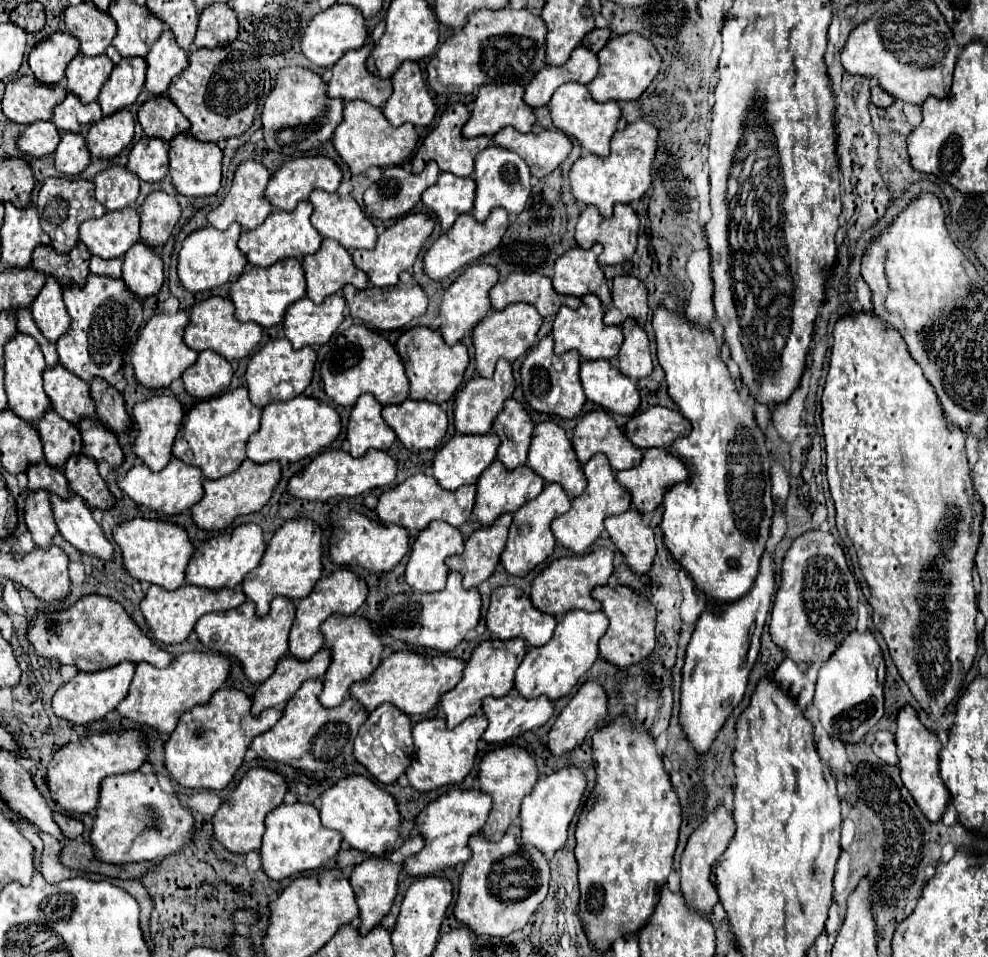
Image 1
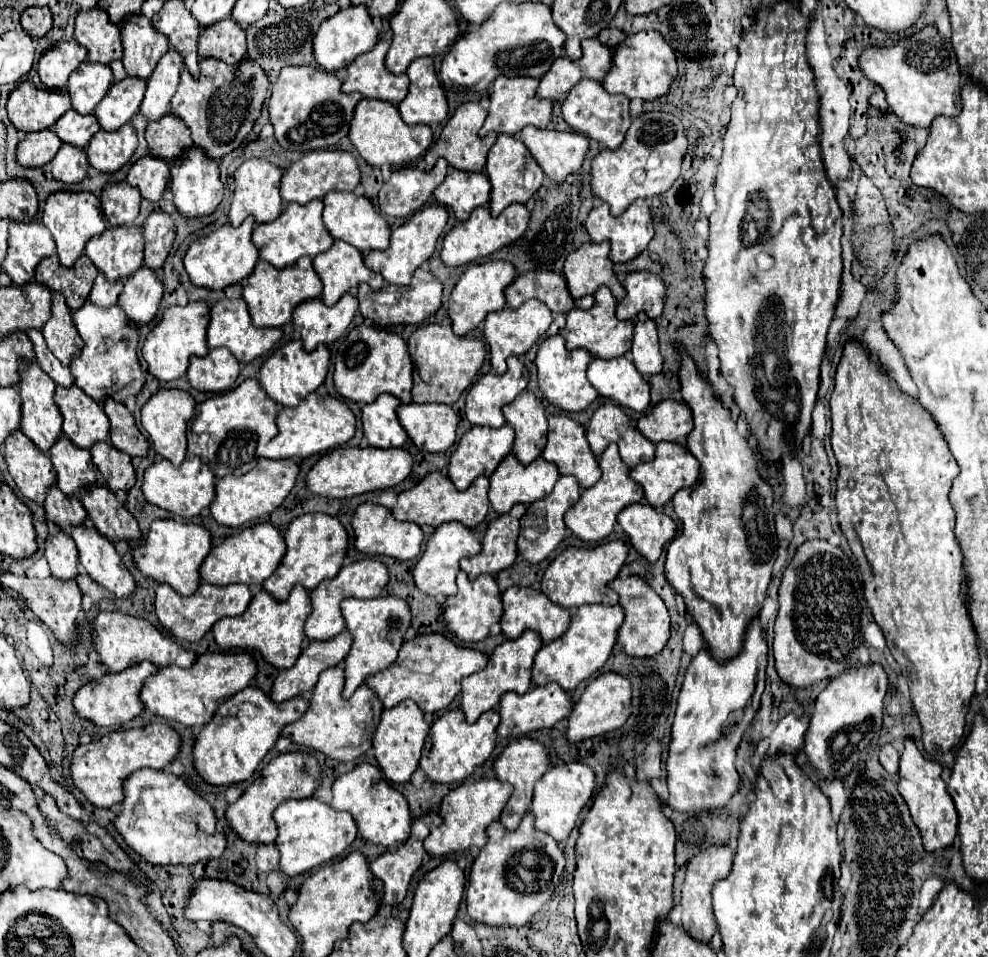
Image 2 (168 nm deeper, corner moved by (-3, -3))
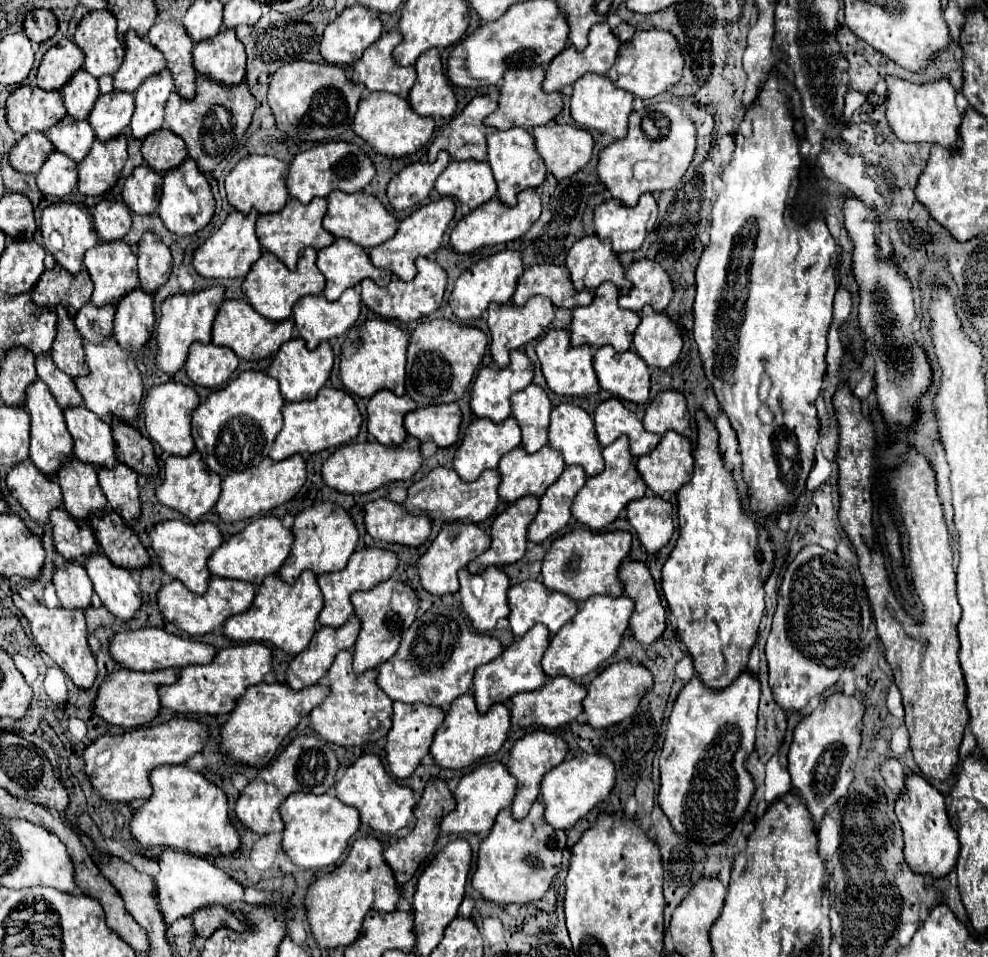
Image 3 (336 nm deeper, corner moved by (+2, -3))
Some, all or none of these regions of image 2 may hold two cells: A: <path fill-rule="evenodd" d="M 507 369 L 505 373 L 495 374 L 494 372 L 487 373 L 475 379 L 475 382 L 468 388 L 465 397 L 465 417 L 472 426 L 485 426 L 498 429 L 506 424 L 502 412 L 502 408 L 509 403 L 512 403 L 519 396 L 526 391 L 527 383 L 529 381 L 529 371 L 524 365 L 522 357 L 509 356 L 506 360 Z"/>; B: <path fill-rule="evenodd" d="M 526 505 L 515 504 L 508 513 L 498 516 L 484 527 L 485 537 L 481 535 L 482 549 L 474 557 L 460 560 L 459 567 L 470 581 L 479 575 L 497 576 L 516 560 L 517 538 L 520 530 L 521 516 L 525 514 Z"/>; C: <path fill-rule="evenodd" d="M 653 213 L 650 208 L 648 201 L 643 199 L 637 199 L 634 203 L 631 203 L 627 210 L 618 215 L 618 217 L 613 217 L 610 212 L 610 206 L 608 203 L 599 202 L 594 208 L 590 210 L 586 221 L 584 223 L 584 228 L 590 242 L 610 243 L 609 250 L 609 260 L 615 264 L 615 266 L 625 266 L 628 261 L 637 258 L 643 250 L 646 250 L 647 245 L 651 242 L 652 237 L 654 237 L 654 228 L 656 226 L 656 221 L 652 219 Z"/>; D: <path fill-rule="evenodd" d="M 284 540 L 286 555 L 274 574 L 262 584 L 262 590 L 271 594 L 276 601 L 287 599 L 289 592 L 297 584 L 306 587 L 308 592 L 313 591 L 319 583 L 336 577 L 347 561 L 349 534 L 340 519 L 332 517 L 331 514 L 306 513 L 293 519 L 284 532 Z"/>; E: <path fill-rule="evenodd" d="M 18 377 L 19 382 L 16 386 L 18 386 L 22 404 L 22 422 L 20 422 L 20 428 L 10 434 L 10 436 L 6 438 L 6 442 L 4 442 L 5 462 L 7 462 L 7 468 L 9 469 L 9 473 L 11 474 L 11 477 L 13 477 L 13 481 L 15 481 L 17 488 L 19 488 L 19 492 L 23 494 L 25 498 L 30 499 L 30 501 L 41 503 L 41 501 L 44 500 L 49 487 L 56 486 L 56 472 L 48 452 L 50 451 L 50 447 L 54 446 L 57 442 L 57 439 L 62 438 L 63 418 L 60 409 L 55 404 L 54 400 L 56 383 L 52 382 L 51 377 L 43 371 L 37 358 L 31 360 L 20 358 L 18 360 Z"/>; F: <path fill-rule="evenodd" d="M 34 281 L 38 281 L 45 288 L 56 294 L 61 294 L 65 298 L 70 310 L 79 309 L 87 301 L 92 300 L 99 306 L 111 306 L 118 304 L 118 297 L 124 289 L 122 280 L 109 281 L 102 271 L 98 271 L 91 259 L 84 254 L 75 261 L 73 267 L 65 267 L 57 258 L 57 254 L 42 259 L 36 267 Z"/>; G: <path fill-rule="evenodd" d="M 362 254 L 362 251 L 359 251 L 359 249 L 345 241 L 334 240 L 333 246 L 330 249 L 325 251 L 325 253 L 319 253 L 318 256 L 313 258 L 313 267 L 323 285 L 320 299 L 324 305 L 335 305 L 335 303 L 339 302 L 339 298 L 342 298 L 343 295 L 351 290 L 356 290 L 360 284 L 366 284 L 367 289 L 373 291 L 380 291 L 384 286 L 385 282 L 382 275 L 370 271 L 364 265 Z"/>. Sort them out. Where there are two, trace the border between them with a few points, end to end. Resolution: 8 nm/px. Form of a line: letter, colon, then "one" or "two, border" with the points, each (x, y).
A: one
B: one
C: one
D: one
E: two, border (18, 429), (41, 450), (47, 452)
F: two, border (98, 271), (90, 288), (88, 298)
G: one

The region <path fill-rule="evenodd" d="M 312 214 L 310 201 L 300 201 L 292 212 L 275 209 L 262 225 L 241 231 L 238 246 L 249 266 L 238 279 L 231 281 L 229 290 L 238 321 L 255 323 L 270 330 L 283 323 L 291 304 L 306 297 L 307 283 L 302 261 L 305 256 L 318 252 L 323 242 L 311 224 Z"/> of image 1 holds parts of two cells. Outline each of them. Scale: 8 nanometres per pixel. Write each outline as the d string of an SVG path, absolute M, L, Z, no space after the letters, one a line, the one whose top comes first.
M300 201L292 212L275 209L262 225L253 230L241 231L238 246L248 259L249 266L267 268L283 258L297 258L303 261L305 256L318 252L323 239L311 224L312 214L313 206L310 201Z
M283 258L267 268L248 266L238 279L231 281L229 292L238 321L255 323L270 330L278 323L283 323L291 304L306 297L307 283L303 263L297 258Z

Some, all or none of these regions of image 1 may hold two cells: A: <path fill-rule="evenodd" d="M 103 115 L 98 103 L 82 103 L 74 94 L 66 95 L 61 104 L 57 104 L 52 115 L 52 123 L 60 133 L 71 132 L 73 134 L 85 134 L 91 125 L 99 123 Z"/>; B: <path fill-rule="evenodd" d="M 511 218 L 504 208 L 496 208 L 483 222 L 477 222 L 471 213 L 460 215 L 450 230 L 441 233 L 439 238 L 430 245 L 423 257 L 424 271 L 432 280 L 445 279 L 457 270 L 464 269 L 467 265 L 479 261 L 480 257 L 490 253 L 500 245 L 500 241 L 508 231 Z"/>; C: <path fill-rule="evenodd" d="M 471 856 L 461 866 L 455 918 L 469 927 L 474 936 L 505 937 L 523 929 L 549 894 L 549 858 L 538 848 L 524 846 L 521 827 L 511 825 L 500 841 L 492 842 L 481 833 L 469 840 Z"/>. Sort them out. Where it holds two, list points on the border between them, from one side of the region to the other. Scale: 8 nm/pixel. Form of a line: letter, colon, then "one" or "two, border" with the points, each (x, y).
A: one
B: one
C: one

